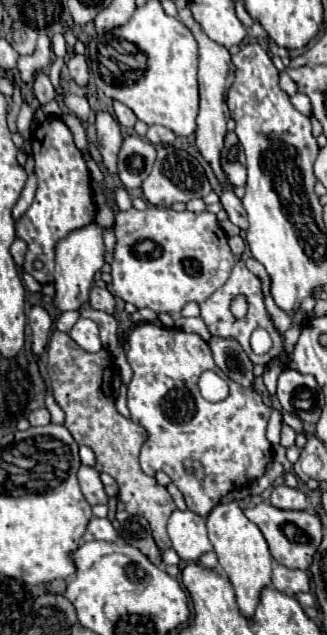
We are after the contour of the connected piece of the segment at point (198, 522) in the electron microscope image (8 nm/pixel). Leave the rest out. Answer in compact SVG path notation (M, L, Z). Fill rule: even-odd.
M175 510L167 522L167 532L175 552L185 562L197 562L201 554L213 550L207 538L205 518L191 510Z

